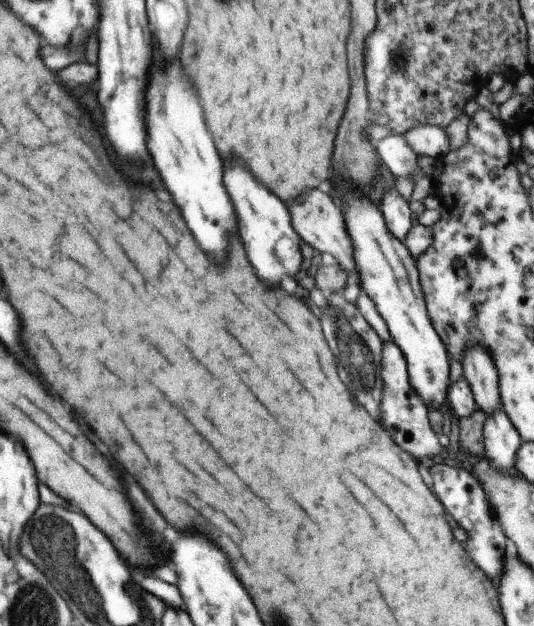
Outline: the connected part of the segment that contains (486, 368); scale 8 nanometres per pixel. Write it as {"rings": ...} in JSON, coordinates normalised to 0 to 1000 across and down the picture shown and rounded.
{"rings":[[[886,554],[869,565],[863,578],[867,602],[878,612],[893,649],[910,665],[936,650],[936,617],[933,594],[916,564],[901,554]]]}

